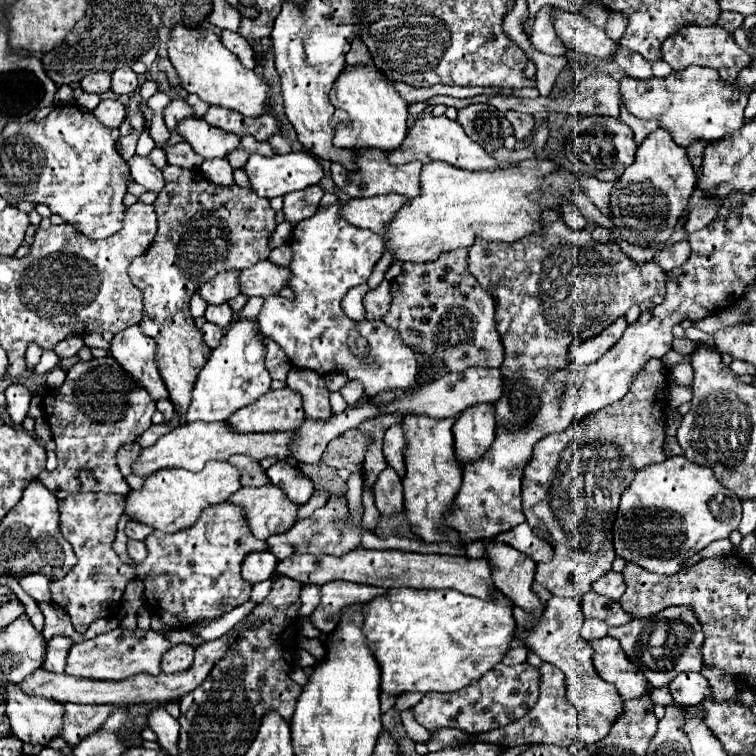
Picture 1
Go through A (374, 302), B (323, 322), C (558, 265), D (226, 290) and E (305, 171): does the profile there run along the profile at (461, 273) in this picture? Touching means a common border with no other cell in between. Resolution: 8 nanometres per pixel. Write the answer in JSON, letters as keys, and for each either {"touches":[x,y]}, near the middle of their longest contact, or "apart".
{"A":{"touches":[390,300]},"B":{"touches":[398,335]},"C":{"touches":[494,305]},"D":"apart","E":"apart"}

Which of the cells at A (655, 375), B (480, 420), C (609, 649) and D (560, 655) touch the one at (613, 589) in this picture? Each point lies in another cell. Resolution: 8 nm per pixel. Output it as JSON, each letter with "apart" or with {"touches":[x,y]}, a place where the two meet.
{"A":{"touches":[599,578]},"B":"apart","C":"apart","D":"apart"}

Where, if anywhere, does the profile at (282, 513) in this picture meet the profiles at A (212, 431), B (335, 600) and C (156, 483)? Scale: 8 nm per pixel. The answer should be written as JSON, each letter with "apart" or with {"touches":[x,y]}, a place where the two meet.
{"A":"apart","B":"apart","C":{"touches":[233,493]}}

